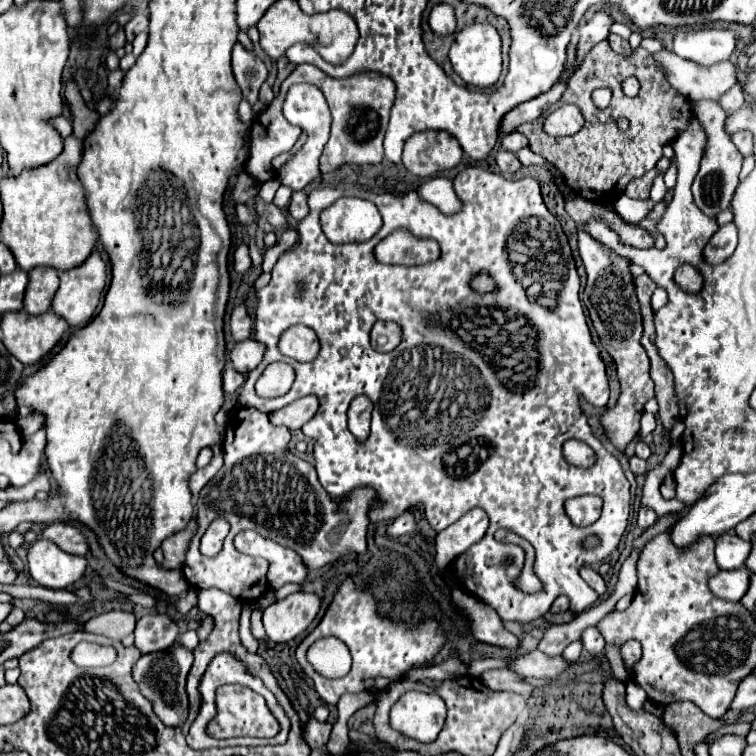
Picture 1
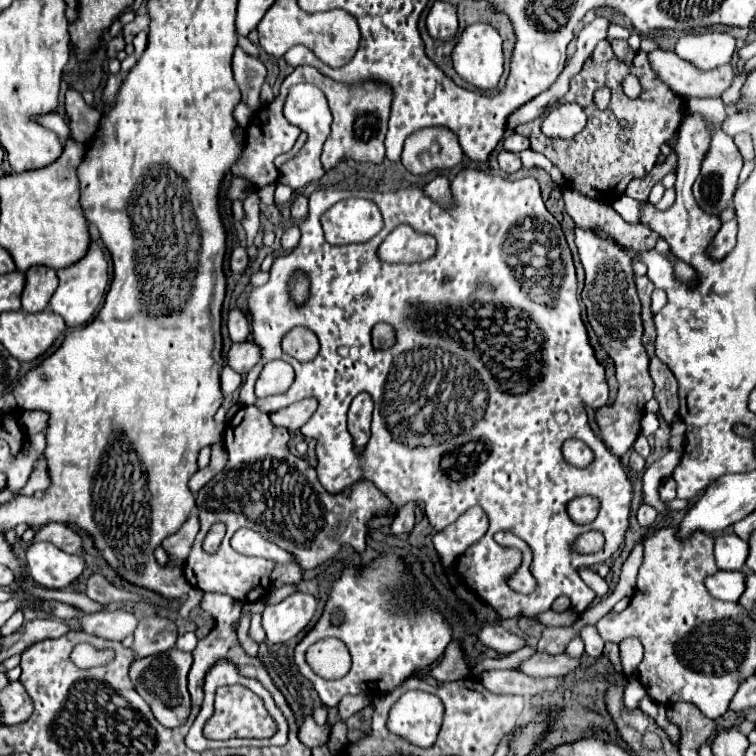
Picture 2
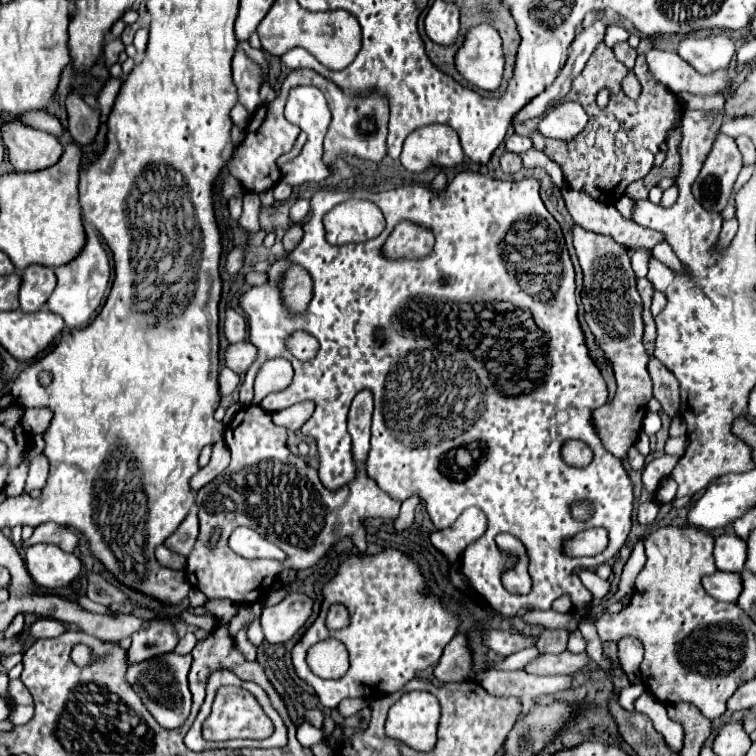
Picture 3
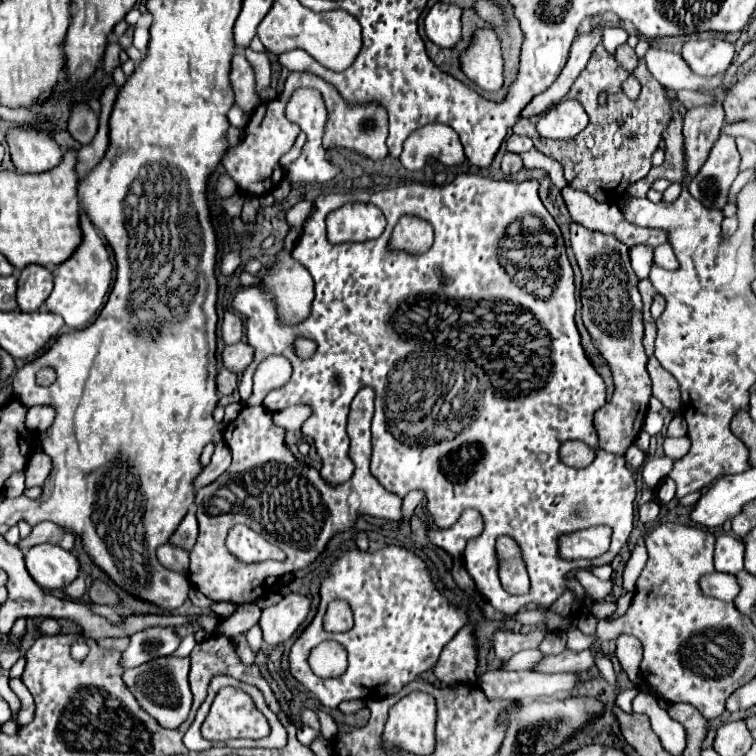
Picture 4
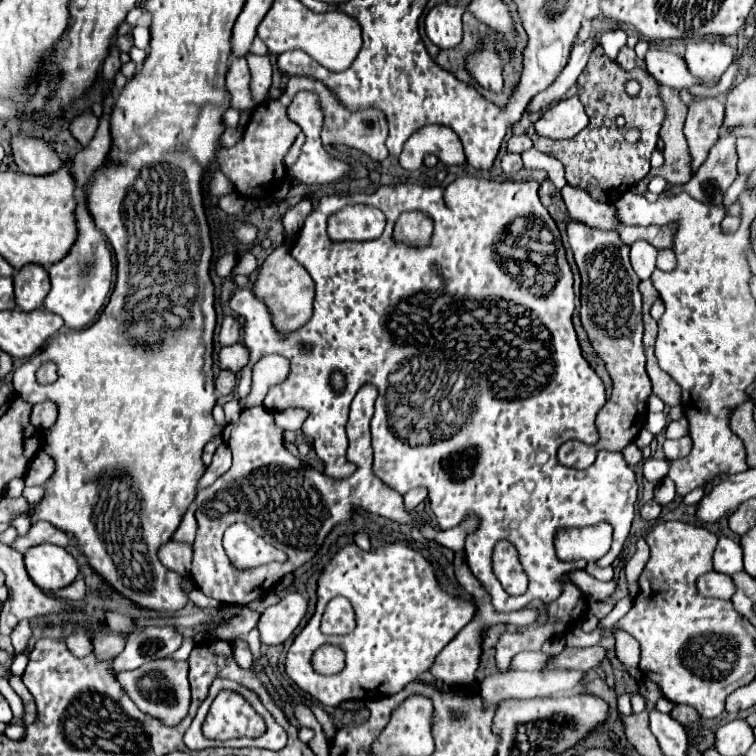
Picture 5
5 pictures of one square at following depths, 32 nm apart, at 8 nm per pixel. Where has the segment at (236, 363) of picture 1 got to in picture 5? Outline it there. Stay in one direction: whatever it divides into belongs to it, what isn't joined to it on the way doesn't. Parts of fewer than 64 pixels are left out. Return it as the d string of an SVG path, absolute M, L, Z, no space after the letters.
M232 344L218 352L218 366L222 370L230 370L238 374L240 368L246 366L246 362L248 362L248 350L244 348L244 344Z

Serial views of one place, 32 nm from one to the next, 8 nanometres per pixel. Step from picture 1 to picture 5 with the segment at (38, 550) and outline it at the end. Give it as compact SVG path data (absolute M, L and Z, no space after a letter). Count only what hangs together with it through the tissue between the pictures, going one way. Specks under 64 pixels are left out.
M40 544L24 554L28 576L42 592L56 592L74 582L78 576L78 564L64 548L54 544Z

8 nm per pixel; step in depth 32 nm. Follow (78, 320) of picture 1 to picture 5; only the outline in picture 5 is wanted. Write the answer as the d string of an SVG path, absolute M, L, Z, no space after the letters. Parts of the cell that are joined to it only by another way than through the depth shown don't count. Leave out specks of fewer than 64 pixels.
M86 200L78 202L78 206L74 210L74 220L76 220L76 228L78 228L76 242L72 244L72 248L60 262L50 264L48 274L50 274L52 288L44 300L44 306L50 312L62 316L66 328L82 330L98 318L98 314L106 302L106 296L110 292L110 286L112 286L114 266L112 266L112 254L106 246L106 240L102 236L102 232L96 228L92 214L88 212Z

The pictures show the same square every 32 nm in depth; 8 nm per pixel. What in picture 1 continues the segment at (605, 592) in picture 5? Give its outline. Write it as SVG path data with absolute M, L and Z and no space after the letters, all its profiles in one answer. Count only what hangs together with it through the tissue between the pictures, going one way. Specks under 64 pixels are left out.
M584 566L579 570L580 576L598 595L602 595L607 590L607 584L601 575L590 566Z

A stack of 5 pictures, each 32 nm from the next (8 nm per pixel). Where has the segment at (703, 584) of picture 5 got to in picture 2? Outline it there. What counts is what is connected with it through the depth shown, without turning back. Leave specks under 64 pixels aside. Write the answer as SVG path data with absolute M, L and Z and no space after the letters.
M716 572L704 580L708 592L726 602L738 602L744 592L744 574L742 572Z

